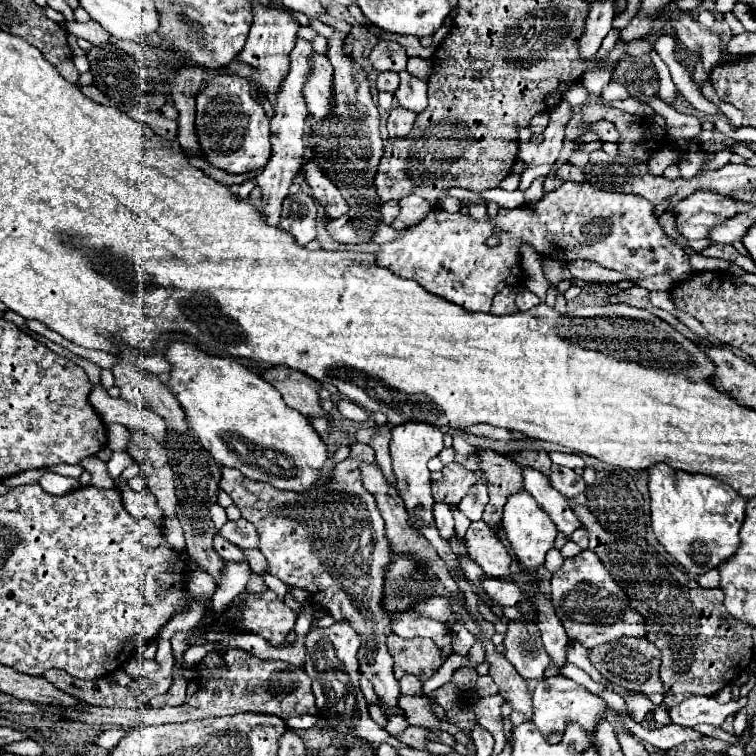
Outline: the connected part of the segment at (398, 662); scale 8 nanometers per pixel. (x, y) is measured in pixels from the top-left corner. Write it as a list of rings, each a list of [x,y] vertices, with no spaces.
[[[390,634],[388,650],[394,658],[394,676],[398,680],[406,674],[414,674],[426,682],[442,666],[442,654],[436,644],[430,642],[430,638],[404,640],[396,634]]]

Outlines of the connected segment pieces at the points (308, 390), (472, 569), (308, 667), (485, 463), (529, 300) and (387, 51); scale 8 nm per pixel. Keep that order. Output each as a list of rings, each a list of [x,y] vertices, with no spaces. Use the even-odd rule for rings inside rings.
[[[272,366],[264,370],[260,376],[282,394],[282,400],[290,408],[300,410],[304,416],[320,414],[330,420],[328,412],[324,412],[320,406],[320,398],[318,398],[320,384],[316,380],[306,378],[304,374],[298,374],[286,366],[276,366],[276,368]]]
[[[463,558],[459,559],[460,560],[460,565],[462,566],[462,569],[465,572],[466,577],[475,585],[479,588],[480,590],[480,601],[484,604],[483,601],[483,596],[486,595],[484,592],[484,589],[482,588],[482,581],[481,581],[481,574],[483,574],[482,569],[480,566],[478,566],[475,562],[471,560],[465,560]]]
[[[336,622],[330,628],[312,628],[306,636],[306,664],[304,670],[312,678],[312,690],[316,696],[316,706],[320,714],[328,720],[330,728],[342,736],[352,736],[358,740],[390,740],[390,734],[382,730],[368,712],[366,698],[358,682],[358,646],[360,636],[352,630],[348,622]]]
[[[482,450],[480,466],[488,480],[488,492],[490,492],[490,502],[486,504],[482,520],[486,520],[486,524],[496,532],[500,528],[508,496],[524,490],[522,468],[514,460],[492,450]]]
[[[524,290],[524,292],[516,294],[518,310],[530,310],[532,306],[538,306],[538,304],[540,304],[540,298],[534,292],[530,292],[530,290]]]
[[[380,40],[370,54],[370,62],[378,72],[384,72],[384,70],[402,72],[406,70],[406,60],[408,60],[406,50],[400,44],[386,42],[386,40]]]

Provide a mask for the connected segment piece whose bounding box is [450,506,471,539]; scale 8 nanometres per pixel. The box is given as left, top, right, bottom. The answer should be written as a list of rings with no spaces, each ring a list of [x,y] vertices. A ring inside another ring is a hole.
[[[451,506],[450,510],[454,517],[455,521],[455,531],[457,533],[458,538],[464,538],[468,527],[470,526],[471,522],[458,510],[458,506]]]

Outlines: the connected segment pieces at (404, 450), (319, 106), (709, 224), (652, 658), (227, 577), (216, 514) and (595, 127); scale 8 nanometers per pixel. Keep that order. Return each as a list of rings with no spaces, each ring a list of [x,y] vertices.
[[[406,422],[406,426],[394,426],[392,428],[392,442],[390,442],[390,454],[392,454],[392,466],[396,474],[396,488],[398,494],[404,498],[406,510],[410,514],[410,522],[414,526],[426,526],[432,524],[434,514],[432,514],[432,492],[430,492],[430,470],[428,470],[428,460],[438,456],[440,450],[444,448],[442,444],[442,430],[438,426],[422,424],[422,422]]]
[[[314,54],[312,64],[310,64],[310,78],[306,80],[306,86],[302,90],[304,98],[306,98],[306,106],[308,112],[322,122],[324,116],[330,114],[332,104],[332,78],[334,78],[334,70],[330,66],[330,60],[324,54]]]
[[[696,190],[672,208],[676,228],[686,240],[706,238],[708,232],[736,214],[736,202],[712,190]]]
[[[618,638],[614,642],[596,646],[588,652],[590,662],[596,666],[596,670],[610,682],[634,690],[634,692],[642,692],[644,696],[648,696],[648,700],[654,706],[660,706],[664,700],[664,686],[660,682],[658,676],[658,668],[660,668],[660,652],[658,648],[648,642],[646,638]]]
[[[246,561],[224,562],[222,578],[218,582],[218,590],[212,596],[212,606],[222,612],[224,606],[228,606],[238,592],[246,588],[251,576],[251,570]]]
[[[214,504],[214,506],[212,506],[212,510],[210,510],[210,518],[212,518],[212,522],[214,522],[216,530],[220,530],[220,528],[228,522],[224,508],[222,508],[222,506],[218,506],[218,504]]]
[[[606,120],[588,126],[588,130],[596,132],[598,134],[598,140],[602,140],[602,142],[616,142],[618,140],[618,130],[614,128],[614,124],[610,124]]]

